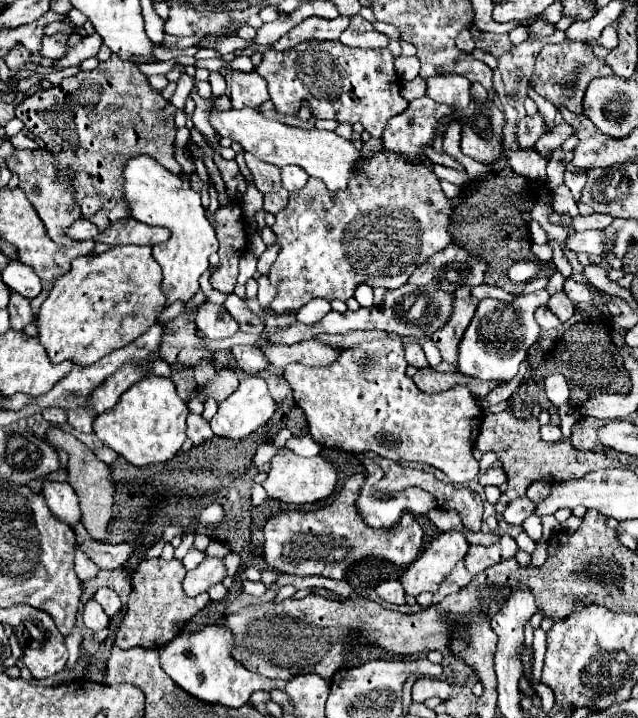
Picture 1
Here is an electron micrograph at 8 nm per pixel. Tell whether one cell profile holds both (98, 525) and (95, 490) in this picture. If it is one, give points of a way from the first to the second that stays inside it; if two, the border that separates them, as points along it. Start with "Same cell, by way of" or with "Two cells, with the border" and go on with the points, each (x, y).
Same cell, by way of (91, 508)

